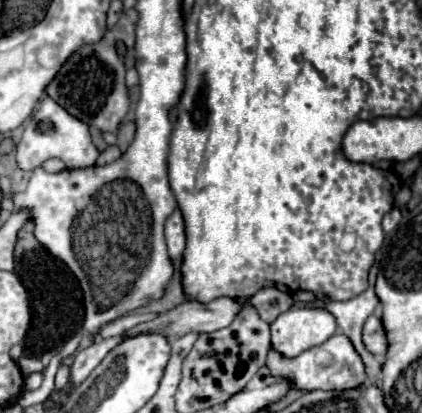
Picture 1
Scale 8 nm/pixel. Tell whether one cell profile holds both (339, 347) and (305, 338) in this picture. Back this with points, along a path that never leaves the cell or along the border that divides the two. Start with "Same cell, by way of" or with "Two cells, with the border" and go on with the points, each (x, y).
Two cells, with the border (271, 348), (278, 352), (279, 356), (293, 359), (305, 353), (308, 349), (313, 349), (329, 341), (330, 337), (333, 337), (337, 332)

